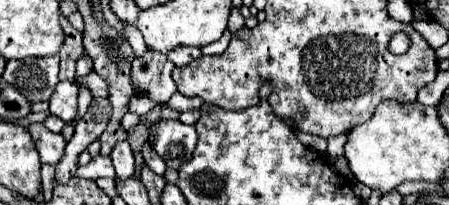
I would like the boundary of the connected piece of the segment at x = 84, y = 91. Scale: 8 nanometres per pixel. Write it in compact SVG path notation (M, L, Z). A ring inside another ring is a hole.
M80 87L79 89L79 96L78 96L78 113L77 113L77 118L73 120L70 124L72 126L75 126L77 122L81 119L81 116L87 112L90 103L92 100L91 93L87 87Z

